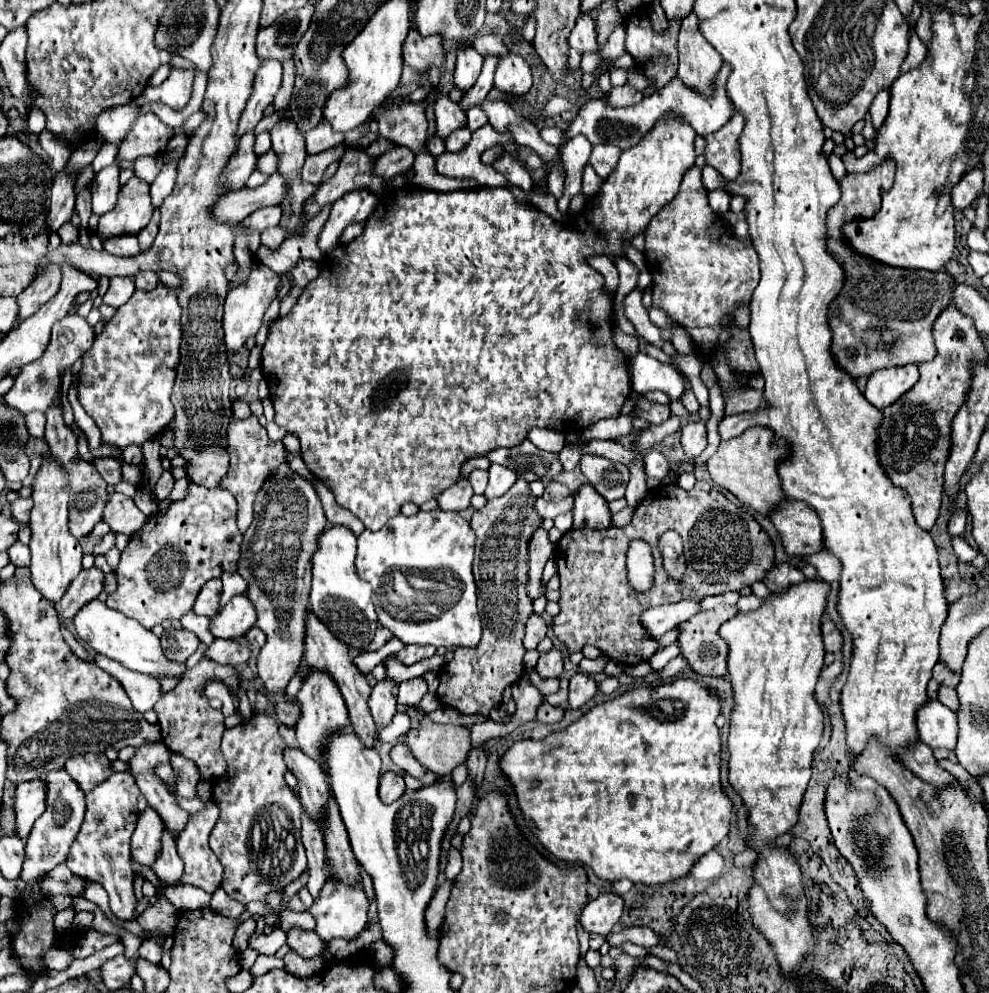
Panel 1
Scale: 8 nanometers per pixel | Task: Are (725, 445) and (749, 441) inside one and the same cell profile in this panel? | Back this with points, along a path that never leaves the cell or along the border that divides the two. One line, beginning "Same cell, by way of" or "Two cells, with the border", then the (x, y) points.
Same cell, by way of (737, 446)

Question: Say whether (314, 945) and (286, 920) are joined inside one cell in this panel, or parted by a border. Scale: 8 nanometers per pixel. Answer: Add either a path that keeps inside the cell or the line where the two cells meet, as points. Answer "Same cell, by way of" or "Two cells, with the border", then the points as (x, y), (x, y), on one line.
Two cells, with the border (286, 933), (289, 929), (292, 928), (301, 928), (302, 930), (315, 931)

